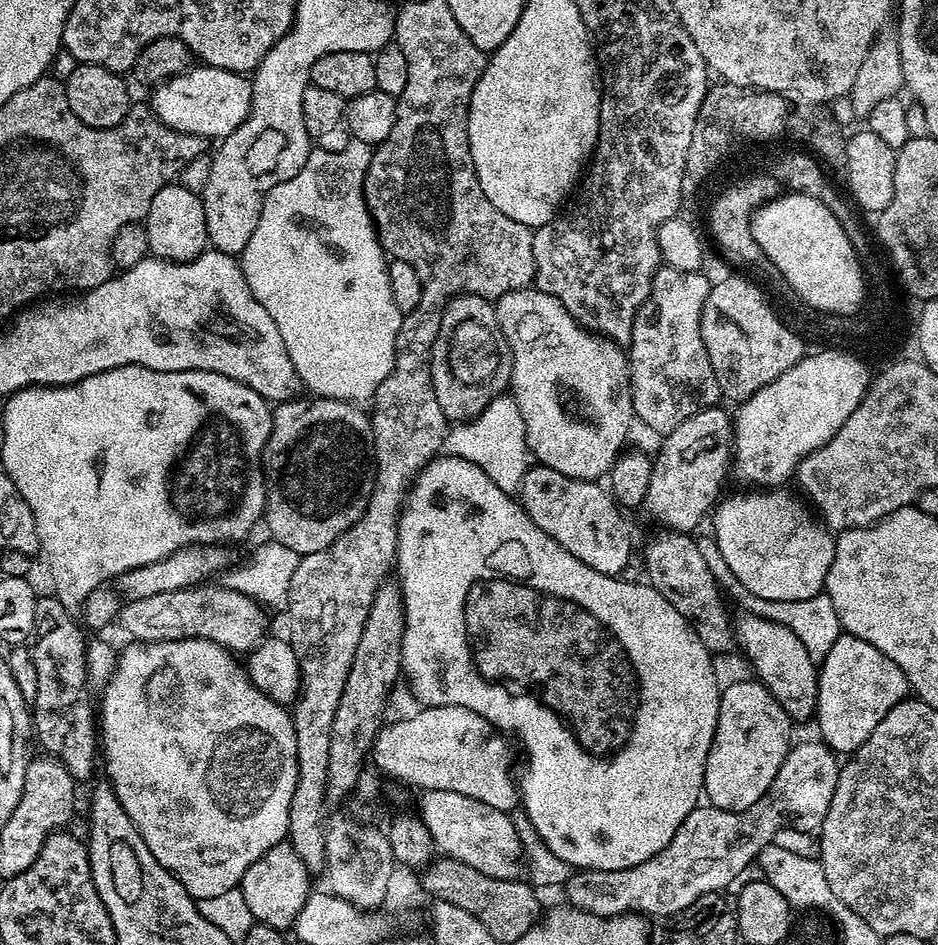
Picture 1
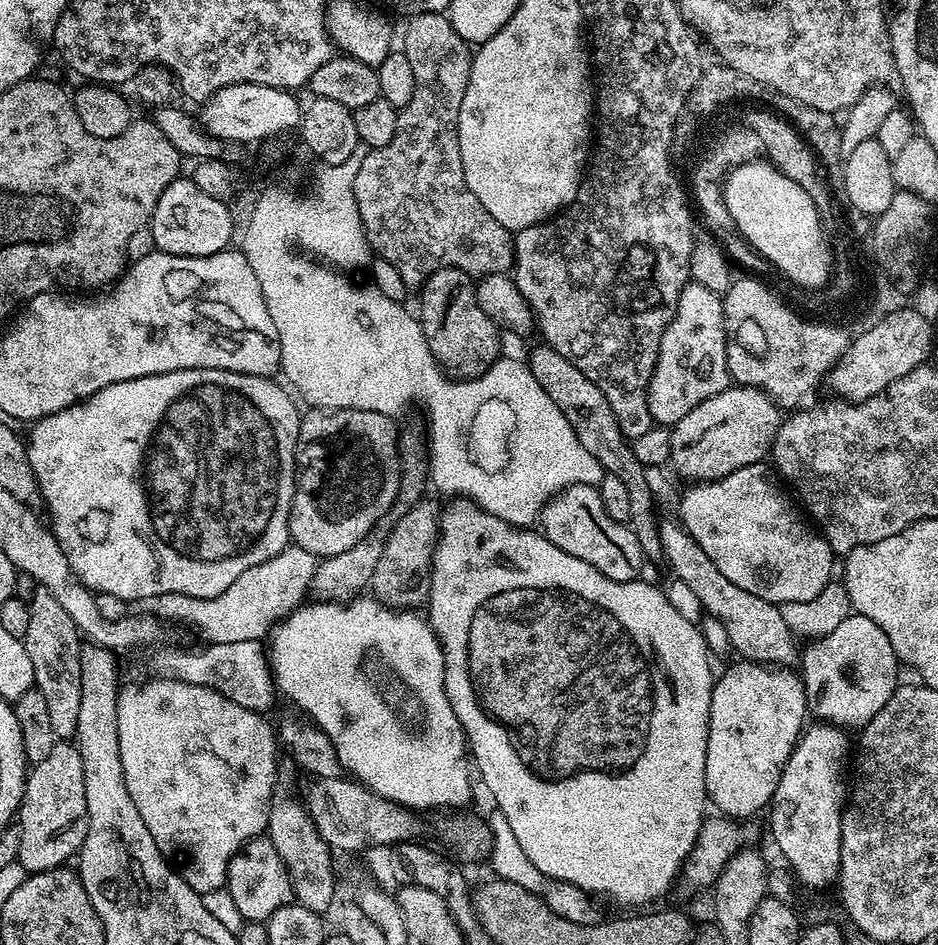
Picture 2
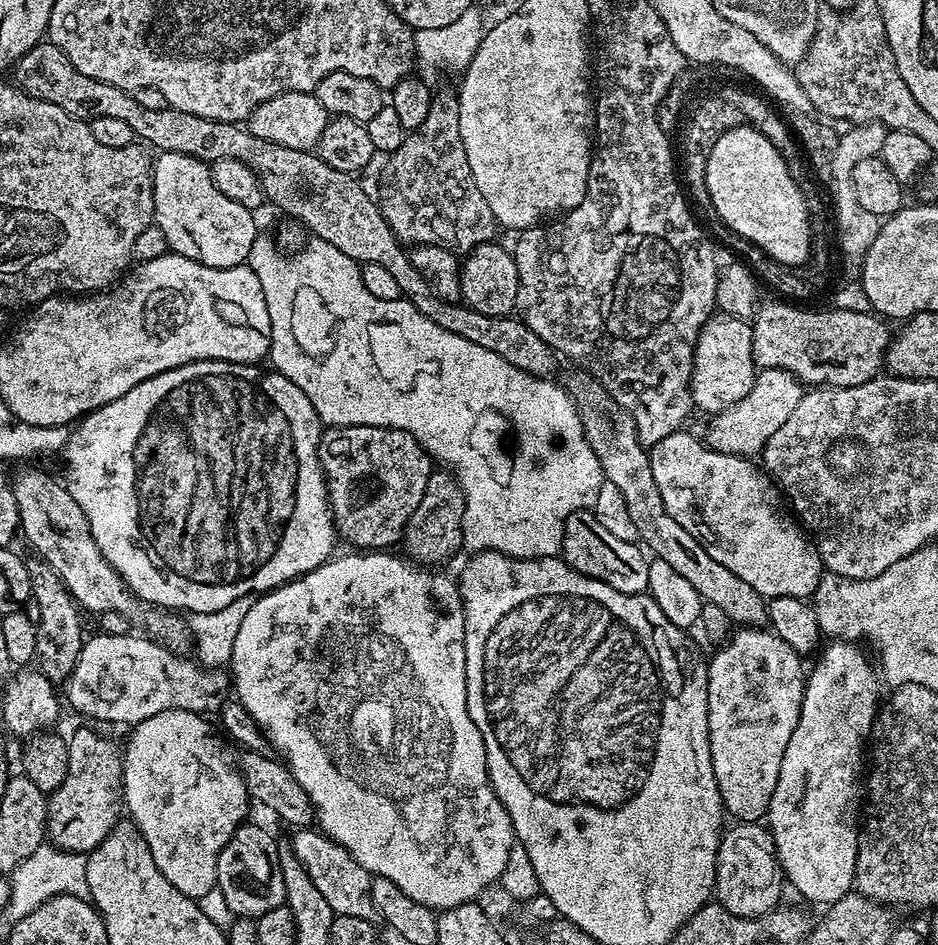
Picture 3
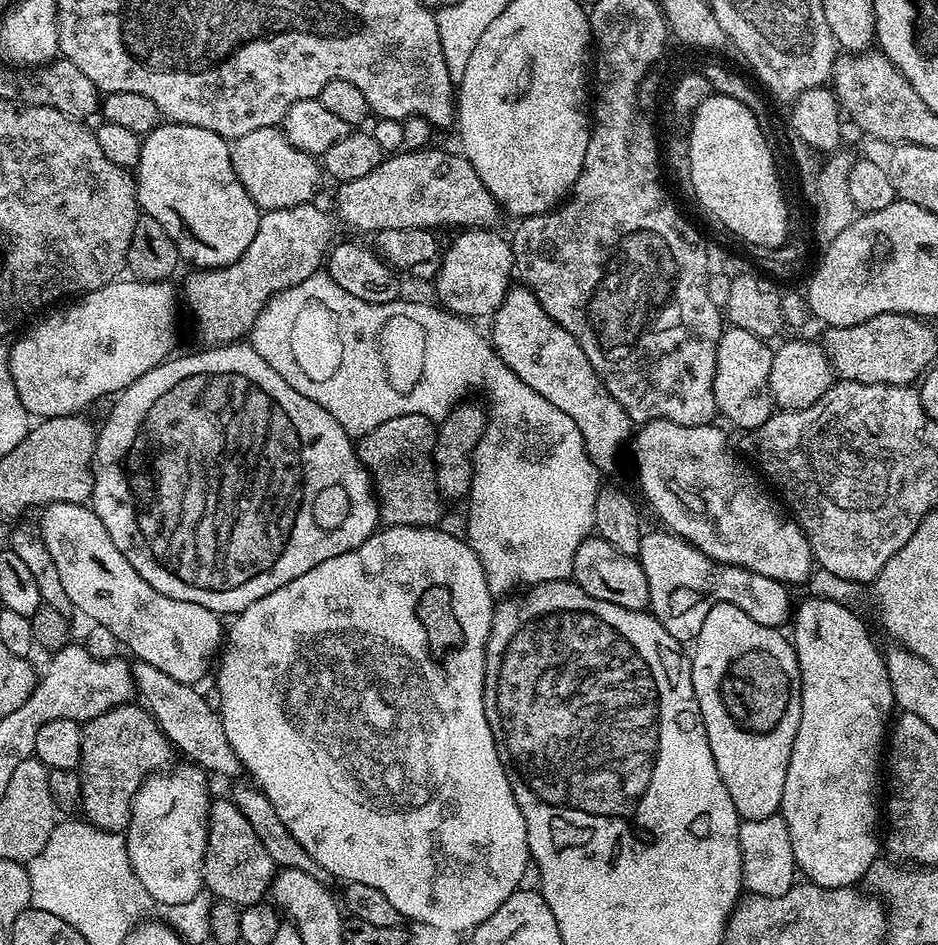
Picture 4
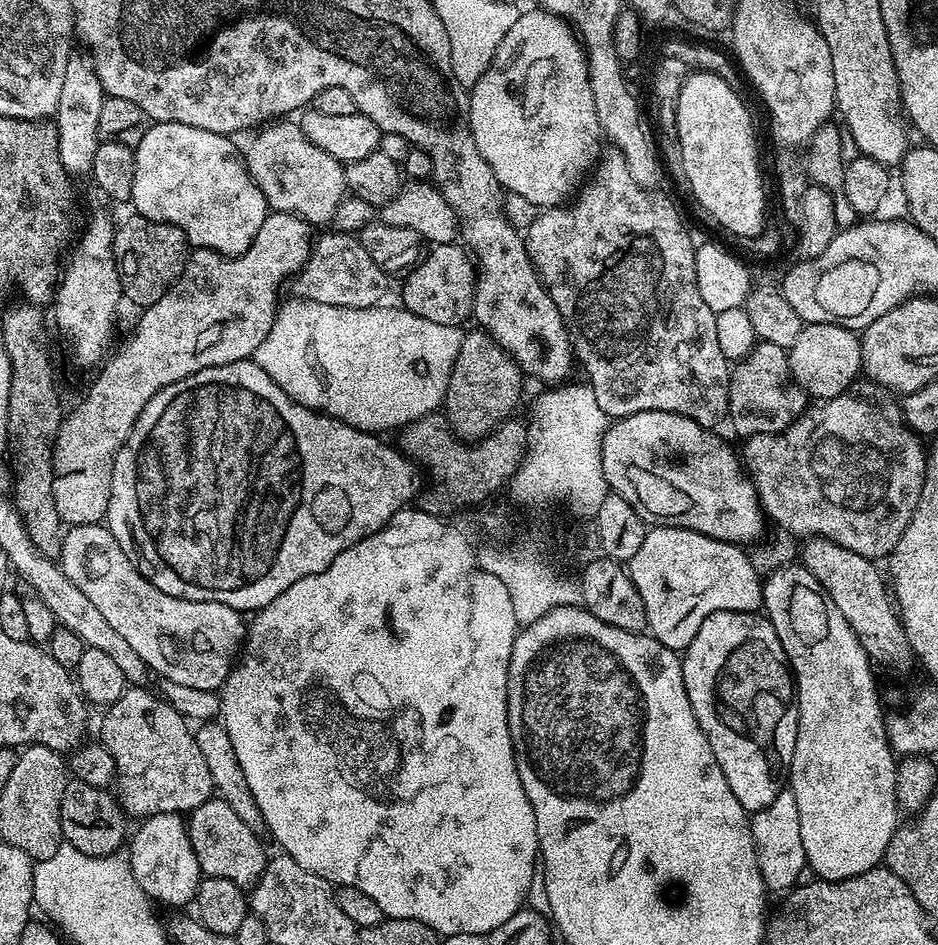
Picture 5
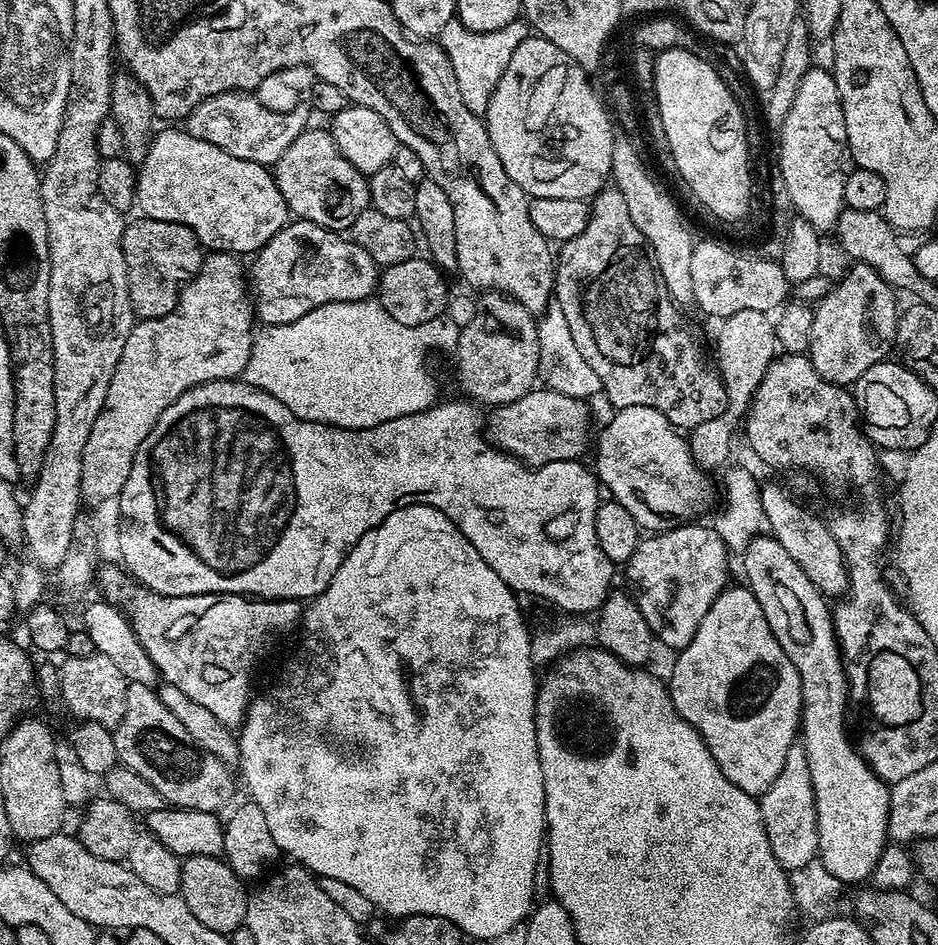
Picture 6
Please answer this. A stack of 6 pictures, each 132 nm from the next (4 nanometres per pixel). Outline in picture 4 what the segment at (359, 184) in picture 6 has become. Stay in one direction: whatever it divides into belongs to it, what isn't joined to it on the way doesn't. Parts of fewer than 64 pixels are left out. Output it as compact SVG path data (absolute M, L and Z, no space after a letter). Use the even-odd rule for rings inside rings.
M279 127L250 130L250 134L242 134L242 138L231 141L230 162L246 194L250 194L252 201L264 212L310 204L317 199L316 191L322 177L317 157L294 147Z

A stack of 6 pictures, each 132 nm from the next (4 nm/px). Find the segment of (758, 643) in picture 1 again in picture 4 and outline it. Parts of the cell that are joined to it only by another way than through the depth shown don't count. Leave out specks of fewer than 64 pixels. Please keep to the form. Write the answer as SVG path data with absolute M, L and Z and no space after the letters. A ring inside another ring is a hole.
M523 286L509 287L506 298L502 298L498 310L492 313L490 323L490 343L502 362L506 362L506 366L510 366L510 370L514 370L514 374L518 374L518 378L522 378L522 382L530 386L530 390L538 390L538 394L542 394L546 402L551 402L558 406L558 410L562 410L562 414L570 414L570 418L574 418L574 426L578 426L582 434L592 465L601 473L607 474L615 466L620 451L623 448L625 451L626 445L633 439L634 422L610 394L610 390L606 390L602 378L596 373L594 366L590 366L586 354L582 354L582 346L578 346L576 339L562 330L562 326L558 326L558 322L554 322L554 318L546 314L546 310L542 310L538 298L534 298L532 291Z

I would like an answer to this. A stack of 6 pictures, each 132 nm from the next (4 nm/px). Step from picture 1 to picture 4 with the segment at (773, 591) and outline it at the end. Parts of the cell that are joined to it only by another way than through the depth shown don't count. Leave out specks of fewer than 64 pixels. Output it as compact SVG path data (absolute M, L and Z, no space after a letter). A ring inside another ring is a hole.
M649 420L635 433L630 452L632 448L632 456L636 459L636 480L649 506L656 511L667 531L688 541L710 559L722 564L736 564L787 586L803 585L814 571L806 534L796 519L781 507L777 497L772 497L760 485L761 477L736 457L735 450L728 445L727 434L716 427L715 423L678 426L678 422L669 420Z

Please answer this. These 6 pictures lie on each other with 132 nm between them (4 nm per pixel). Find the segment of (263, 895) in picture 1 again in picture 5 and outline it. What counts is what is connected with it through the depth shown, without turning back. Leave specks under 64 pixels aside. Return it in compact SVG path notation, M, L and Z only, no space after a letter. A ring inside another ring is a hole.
M213 798L187 813L186 823L190 846L194 846L194 858L198 858L198 866L204 876L226 878L234 882L234 886L245 890L255 887L262 878L266 855L260 845L261 837L250 826L246 826L238 814L234 814L234 809L226 806L224 800Z

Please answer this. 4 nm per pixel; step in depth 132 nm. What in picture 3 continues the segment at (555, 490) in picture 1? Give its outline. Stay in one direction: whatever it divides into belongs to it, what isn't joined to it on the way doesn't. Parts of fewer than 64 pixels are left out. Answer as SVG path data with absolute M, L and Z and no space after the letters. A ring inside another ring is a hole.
M590 510L572 512L564 519L564 537L560 542L560 552L562 559L571 568L590 578L606 582L606 586L614 586L614 590L622 590L626 594L644 594L648 591L649 561L645 553L636 544L622 542L615 534L607 532L602 527L602 522L598 522L598 518Z

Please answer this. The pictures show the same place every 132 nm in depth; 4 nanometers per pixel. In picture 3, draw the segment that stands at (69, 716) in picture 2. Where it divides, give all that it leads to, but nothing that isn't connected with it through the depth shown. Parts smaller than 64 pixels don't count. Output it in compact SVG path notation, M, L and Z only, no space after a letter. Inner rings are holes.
M32 558L28 560L30 574L30 590L32 597L39 605L39 617L36 621L36 659L38 671L56 686L63 685L69 674L72 673L74 662L80 653L80 647L86 639L86 632L80 629L81 609L72 595L66 590L62 578L54 574L54 570L45 560Z

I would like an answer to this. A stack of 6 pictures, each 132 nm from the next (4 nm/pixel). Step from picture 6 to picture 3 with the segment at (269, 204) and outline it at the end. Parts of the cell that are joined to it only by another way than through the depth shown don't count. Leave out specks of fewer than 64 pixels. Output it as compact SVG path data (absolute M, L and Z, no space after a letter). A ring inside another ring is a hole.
M160 152L152 166L155 227L166 234L169 249L182 258L202 262L202 266L229 268L247 261L258 235L253 209L230 202L214 186L212 169L193 156Z

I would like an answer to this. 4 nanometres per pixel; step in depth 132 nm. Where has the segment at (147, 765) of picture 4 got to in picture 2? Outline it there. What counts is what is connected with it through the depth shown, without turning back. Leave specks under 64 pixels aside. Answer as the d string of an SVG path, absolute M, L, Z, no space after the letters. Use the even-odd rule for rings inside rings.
M58 742L44 760L33 763L24 781L24 796L18 809L20 841L16 863L24 867L25 873L45 872L69 863L68 859L79 853L88 829L86 810L86 781L82 775L82 754L78 754L75 743Z

